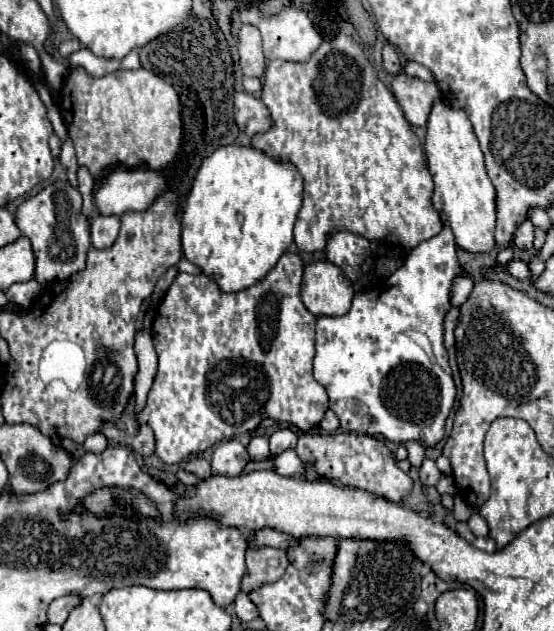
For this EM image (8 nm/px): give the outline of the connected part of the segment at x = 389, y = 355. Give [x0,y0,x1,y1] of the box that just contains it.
[314,228,466,448]

